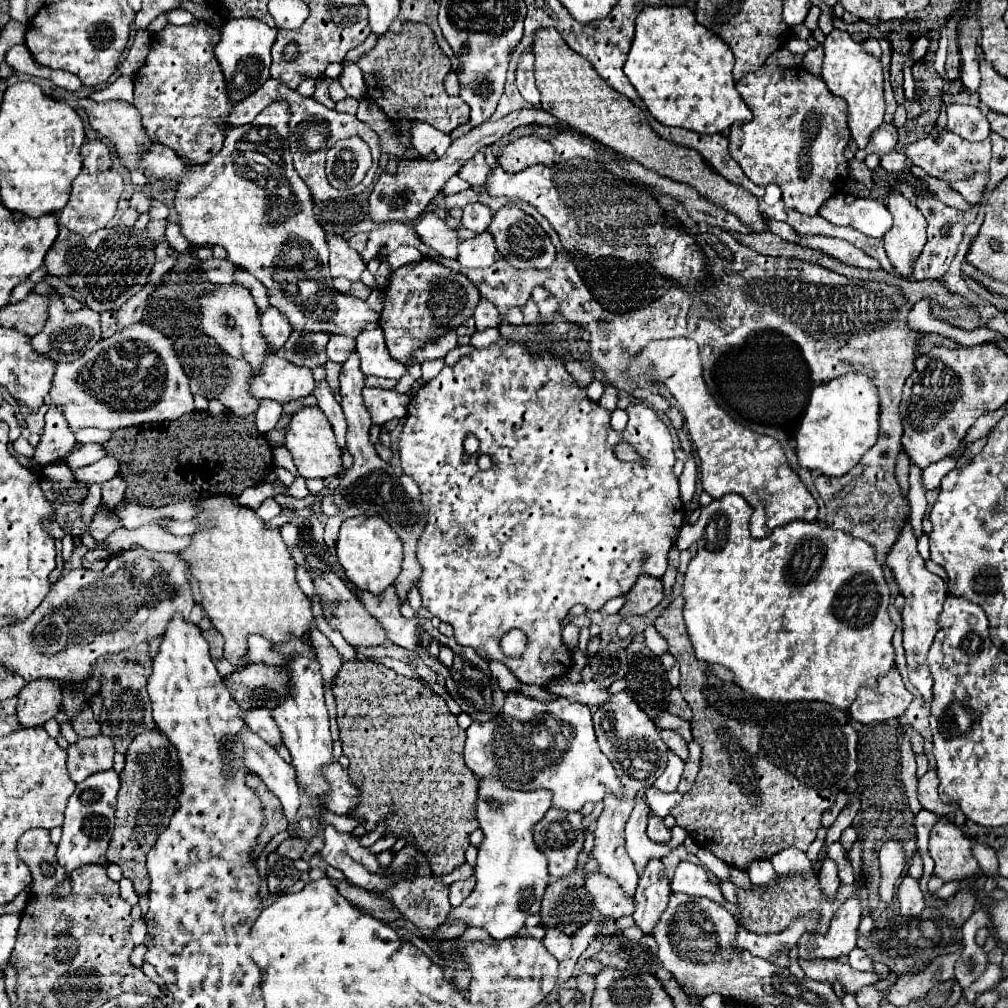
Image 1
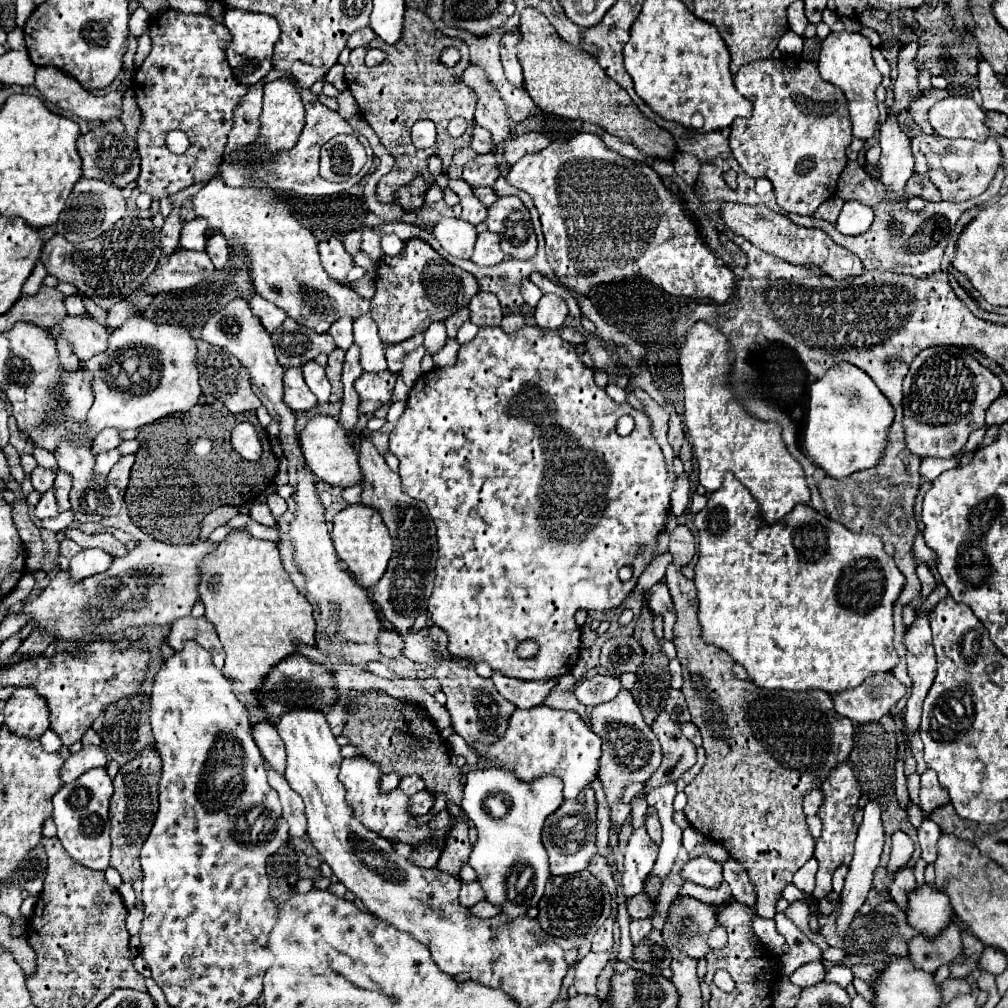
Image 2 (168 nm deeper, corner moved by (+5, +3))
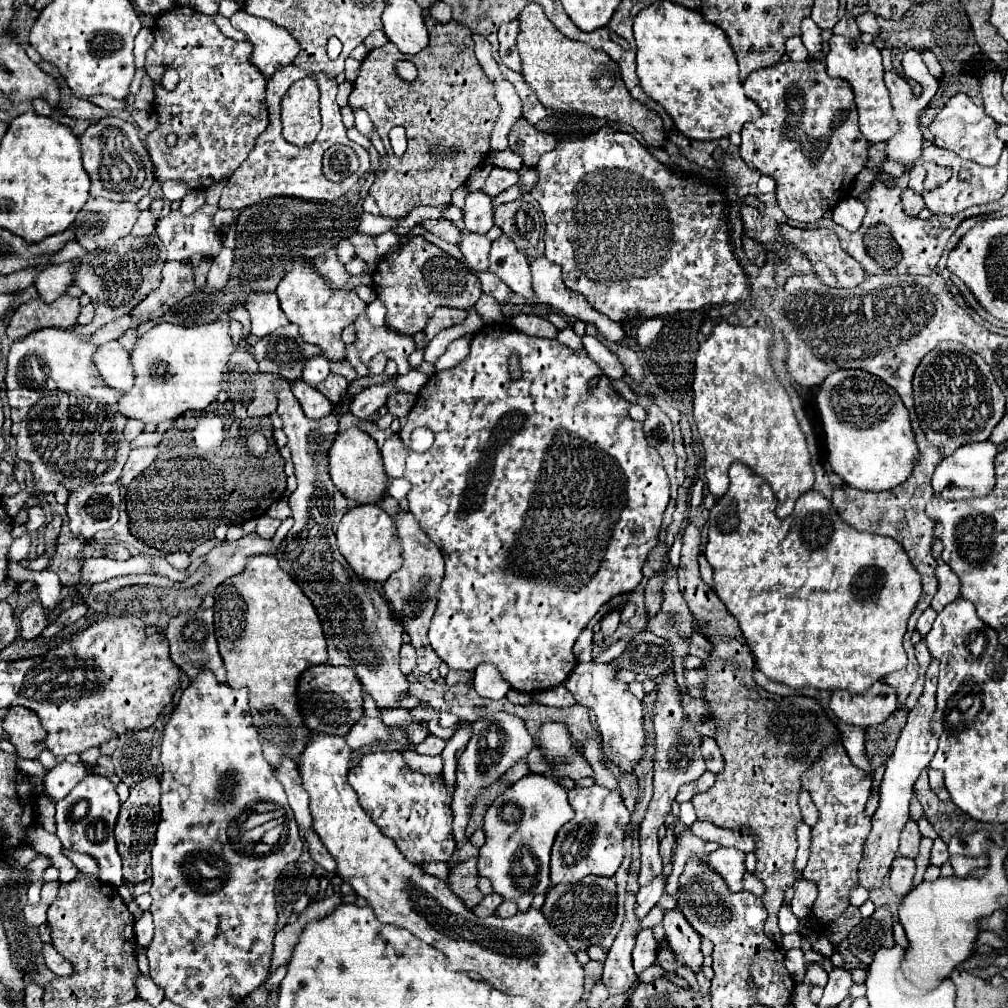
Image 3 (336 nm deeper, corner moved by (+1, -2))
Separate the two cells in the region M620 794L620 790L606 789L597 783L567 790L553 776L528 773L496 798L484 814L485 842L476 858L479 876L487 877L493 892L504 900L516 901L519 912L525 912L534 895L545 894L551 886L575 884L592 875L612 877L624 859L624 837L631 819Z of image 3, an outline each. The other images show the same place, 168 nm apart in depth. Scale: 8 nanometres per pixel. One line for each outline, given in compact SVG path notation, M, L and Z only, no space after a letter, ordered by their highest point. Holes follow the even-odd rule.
M528 773L526 776L522 777L522 779L513 783L512 787L509 787L508 790L504 791L500 797L496 798L494 803L488 807L488 810L486 810L486 813L484 814L483 829L485 829L485 842L484 845L479 848L479 856L476 858L479 876L487 877L493 887L493 892L501 895L504 900L511 899L512 901L516 901L519 912L525 912L525 910L531 906L534 895L538 895L540 893L545 894L547 889L551 887L549 869L552 846L562 826L566 825L566 823L573 818L574 810L572 810L572 807L569 805L568 790L561 785L560 780L555 779L553 776Z
M597 783L592 787L574 786L568 790L569 805L574 810L574 818L563 825L554 840L551 850L549 876L551 886L558 884L575 884L584 877L596 875L598 877L612 877L624 859L624 837L630 828L631 812L620 795L620 790L606 789Z

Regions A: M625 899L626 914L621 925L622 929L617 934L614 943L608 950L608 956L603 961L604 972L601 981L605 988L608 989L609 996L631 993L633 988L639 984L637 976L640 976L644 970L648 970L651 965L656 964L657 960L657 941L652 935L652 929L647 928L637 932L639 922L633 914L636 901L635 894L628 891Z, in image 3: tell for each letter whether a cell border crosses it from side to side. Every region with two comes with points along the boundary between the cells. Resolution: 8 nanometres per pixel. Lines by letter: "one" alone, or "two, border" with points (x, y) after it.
A: two, border (637, 932), (630, 956), (632, 968), (636, 976)

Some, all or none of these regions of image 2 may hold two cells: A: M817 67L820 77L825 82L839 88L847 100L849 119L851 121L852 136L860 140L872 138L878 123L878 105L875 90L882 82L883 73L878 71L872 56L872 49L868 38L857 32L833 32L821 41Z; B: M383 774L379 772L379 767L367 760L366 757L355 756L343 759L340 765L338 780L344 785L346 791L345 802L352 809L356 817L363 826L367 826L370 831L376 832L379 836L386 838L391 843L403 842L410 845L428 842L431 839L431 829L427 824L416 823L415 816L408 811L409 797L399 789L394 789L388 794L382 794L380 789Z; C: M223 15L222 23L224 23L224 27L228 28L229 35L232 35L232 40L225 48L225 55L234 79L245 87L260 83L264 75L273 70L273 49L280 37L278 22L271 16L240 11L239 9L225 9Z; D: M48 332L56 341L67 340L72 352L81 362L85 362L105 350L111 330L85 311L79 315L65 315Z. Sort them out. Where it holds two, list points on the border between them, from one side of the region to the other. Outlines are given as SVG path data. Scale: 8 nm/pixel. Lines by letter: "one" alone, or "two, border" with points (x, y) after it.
A: one
B: one
C: one
D: one

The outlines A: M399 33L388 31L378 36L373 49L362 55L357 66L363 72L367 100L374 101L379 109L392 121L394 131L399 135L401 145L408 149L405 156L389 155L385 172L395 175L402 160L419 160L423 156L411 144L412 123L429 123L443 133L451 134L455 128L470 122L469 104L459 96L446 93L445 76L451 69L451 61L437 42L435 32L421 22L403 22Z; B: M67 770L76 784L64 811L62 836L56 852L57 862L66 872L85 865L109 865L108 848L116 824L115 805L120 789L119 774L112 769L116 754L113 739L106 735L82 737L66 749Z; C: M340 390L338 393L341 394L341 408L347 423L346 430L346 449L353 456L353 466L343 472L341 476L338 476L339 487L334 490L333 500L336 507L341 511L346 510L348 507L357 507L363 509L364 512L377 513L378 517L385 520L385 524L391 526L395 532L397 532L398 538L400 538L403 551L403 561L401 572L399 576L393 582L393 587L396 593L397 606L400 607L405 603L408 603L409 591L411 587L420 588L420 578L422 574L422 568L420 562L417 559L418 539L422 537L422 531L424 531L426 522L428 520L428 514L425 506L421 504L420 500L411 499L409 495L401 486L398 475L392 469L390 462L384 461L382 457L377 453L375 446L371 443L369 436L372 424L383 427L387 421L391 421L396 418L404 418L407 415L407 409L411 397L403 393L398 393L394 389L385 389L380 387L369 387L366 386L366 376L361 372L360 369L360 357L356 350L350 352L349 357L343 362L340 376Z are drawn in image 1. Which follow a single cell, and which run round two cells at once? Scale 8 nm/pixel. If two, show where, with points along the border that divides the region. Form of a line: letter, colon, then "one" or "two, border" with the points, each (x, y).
A: one
B: two, border (111, 769), (99, 770), (76, 784)
C: two, border (365, 385), (361, 389), (361, 394), (372, 423)

